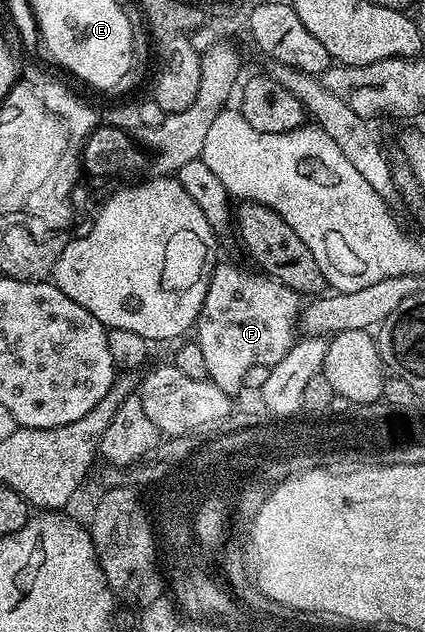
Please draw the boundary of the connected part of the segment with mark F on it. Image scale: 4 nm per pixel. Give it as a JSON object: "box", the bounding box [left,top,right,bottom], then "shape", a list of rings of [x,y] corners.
{"box":[195,263,303,394],"shape":[[[218,263],[211,274],[207,298],[203,298],[201,313],[197,316],[195,325],[195,343],[203,350],[203,358],[209,371],[208,379],[230,394],[242,391],[245,375],[247,370],[251,370],[251,366],[277,364],[283,358],[283,354],[291,350],[293,341],[299,336],[303,298],[272,276],[266,276],[257,270],[252,271],[248,272],[237,264]]]}

